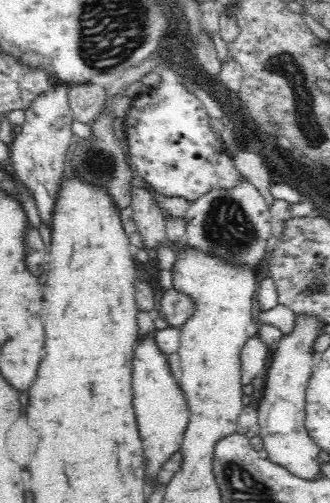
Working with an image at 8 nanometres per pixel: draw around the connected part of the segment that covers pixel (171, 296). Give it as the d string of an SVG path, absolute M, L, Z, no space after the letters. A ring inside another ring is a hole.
M175 287L161 293L157 310L161 313L160 316L174 328L182 326L195 313L193 300Z

